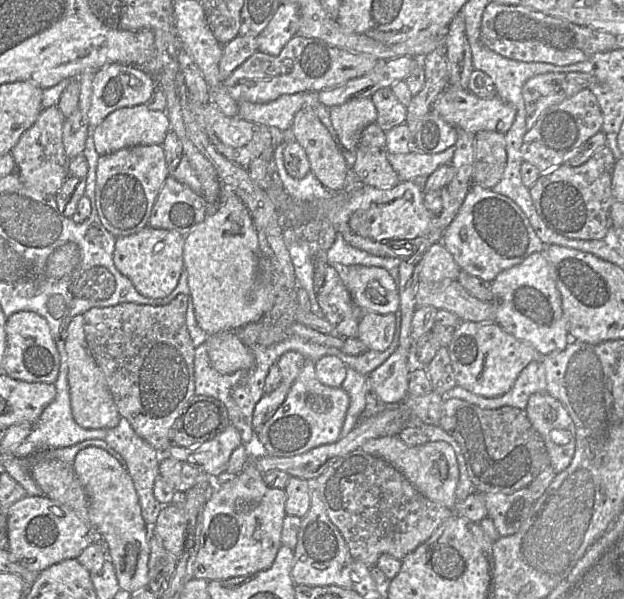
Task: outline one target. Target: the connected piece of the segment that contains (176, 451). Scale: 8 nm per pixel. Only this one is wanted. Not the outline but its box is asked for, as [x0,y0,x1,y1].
[162,424,242,478]

